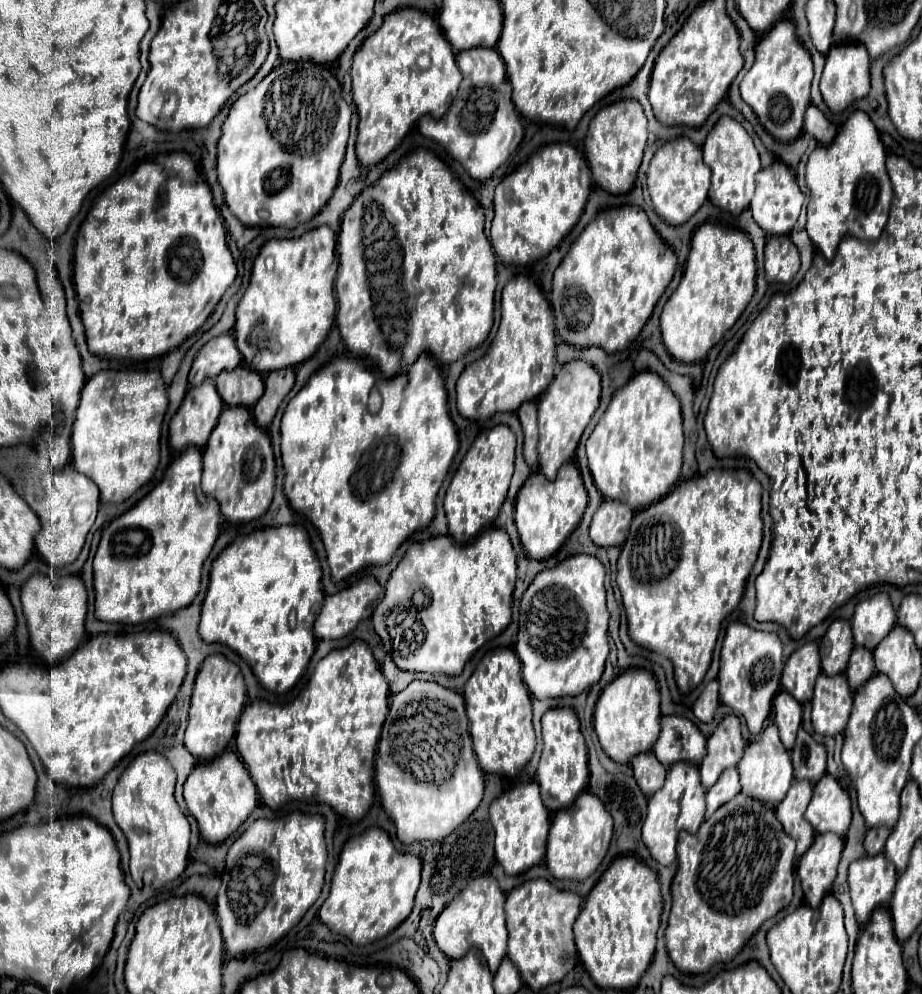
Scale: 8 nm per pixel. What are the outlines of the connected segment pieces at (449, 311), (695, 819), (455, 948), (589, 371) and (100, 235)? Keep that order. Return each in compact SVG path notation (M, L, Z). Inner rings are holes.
M413 150L411 154L403 156L373 186L367 186L361 194L357 194L353 204L349 206L349 210L343 216L343 224L341 224L341 232L339 232L339 272L337 272L337 280L335 280L337 326L339 326L339 332L341 332L347 348L355 356L363 356L363 358L371 360L371 364L375 368L379 368L383 372L383 376L391 378L391 376L397 376L399 372L407 372L407 368L417 360L419 352L431 352L431 356L435 356L441 364L451 364L465 352L481 346L493 328L493 296L495 296L495 284L497 284L497 260L495 260L489 240L485 238L483 222L485 222L483 208L469 194L469 190L463 186L463 182L457 176L453 176L453 172L449 170L449 166L443 160L439 160L435 154L423 152L423 150ZM375 220L383 222L383 230L377 230L377 238L369 238L369 236L365 236L365 228L375 226Z
M675 762L667 770L667 780L659 792L655 792L649 800L647 816L643 822L643 844L649 848L651 856L667 866L675 862L677 852L677 836L681 830L687 832L697 832L701 822L705 820L705 788L701 786L699 780L699 768L697 764L687 764L687 762Z
M483 874L475 880L471 880L467 884L467 888L463 888L463 892L459 892L459 896L455 896L455 900L451 900L451 904L447 904L447 908L441 912L439 920L435 922L433 938L439 946L439 950L443 950L447 958L457 960L457 958L465 956L469 952L469 948L479 948L483 952L487 964L489 964L489 970L495 974L505 952L507 952L507 928L505 928L503 904L505 904L505 892L499 888L499 882L491 874Z
M569 360L561 366L559 374L537 400L539 412L539 470L549 478L555 480L557 470L561 464L569 462L575 454L579 438L587 428L591 416L599 406L601 396L601 376L599 372L587 364L585 360Z
M173 152L139 162L130 175L118 179L98 197L77 234L73 280L89 350L114 359L167 354L203 326L235 276L237 266L227 248L223 218L193 158L187 152Z

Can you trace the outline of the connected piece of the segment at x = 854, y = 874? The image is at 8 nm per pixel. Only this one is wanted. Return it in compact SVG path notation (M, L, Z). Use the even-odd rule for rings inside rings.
M881 852L879 856L865 856L849 866L849 888L859 924L871 918L877 906L887 906L897 882L895 866Z

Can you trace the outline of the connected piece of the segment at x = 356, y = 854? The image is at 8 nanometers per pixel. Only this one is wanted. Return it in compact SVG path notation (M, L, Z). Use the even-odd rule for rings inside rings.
M369 828L345 842L333 874L331 890L319 910L319 918L335 934L347 936L353 944L371 944L393 932L413 908L421 880L421 860L395 850L383 828Z

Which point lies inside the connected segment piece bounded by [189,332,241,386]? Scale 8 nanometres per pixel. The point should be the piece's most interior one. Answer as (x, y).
(220, 353)

